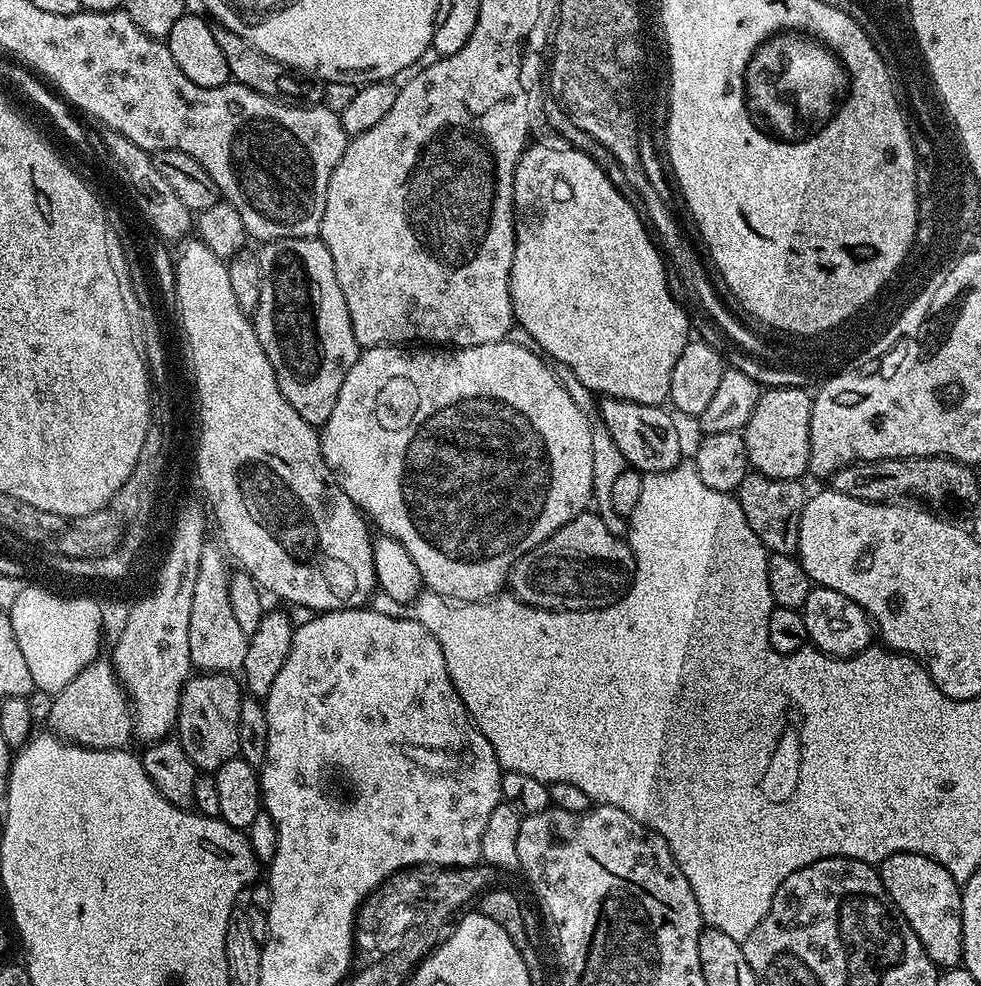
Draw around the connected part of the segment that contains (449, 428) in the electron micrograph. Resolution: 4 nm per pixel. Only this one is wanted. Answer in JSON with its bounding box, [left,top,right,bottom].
[319,338,593,602]

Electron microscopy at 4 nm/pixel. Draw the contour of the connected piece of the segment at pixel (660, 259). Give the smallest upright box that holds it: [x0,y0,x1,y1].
[510,144,690,405]

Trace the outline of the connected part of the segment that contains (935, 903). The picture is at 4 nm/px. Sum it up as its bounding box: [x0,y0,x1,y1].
[878,852,964,970]

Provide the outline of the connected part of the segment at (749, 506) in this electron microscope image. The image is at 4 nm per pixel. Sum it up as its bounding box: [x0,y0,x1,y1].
[734,470,809,556]

